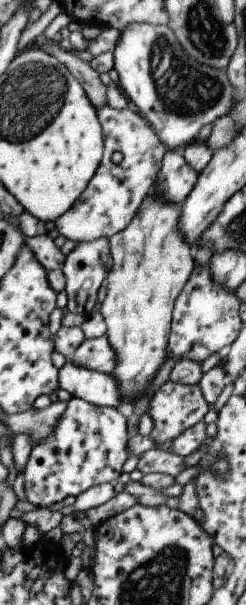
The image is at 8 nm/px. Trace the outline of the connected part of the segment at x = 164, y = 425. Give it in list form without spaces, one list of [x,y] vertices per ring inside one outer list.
[[[167,381],[163,386],[158,388],[148,404],[147,414],[154,420],[154,430],[149,435],[154,442],[158,443],[157,449],[170,450],[172,440],[180,436],[184,430],[192,428],[203,421],[204,416],[209,411],[209,405],[206,403],[199,384],[182,385]]]

